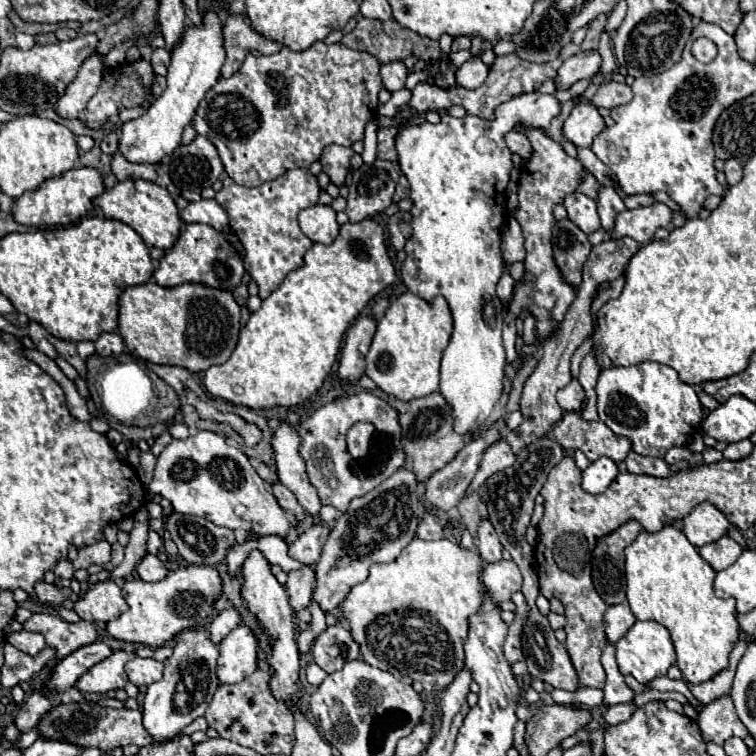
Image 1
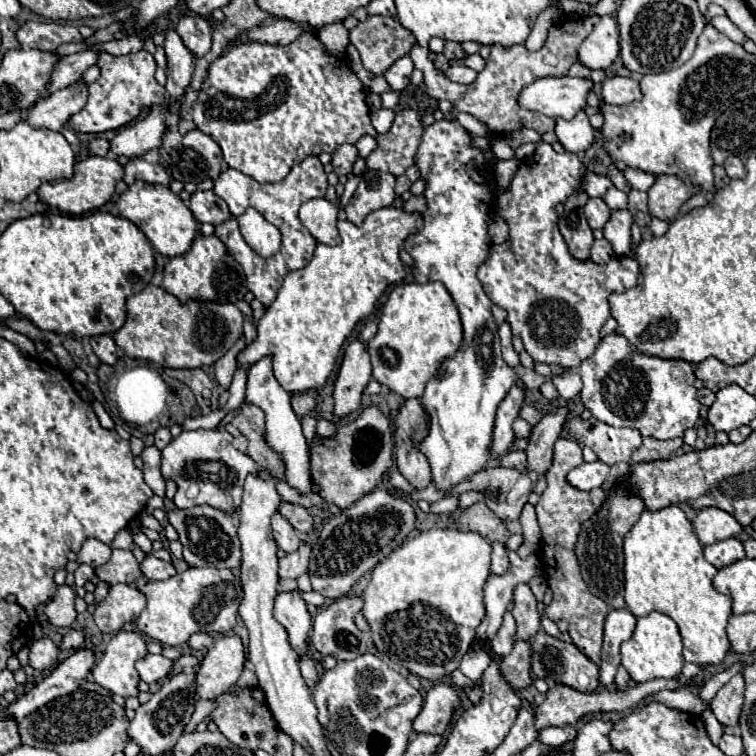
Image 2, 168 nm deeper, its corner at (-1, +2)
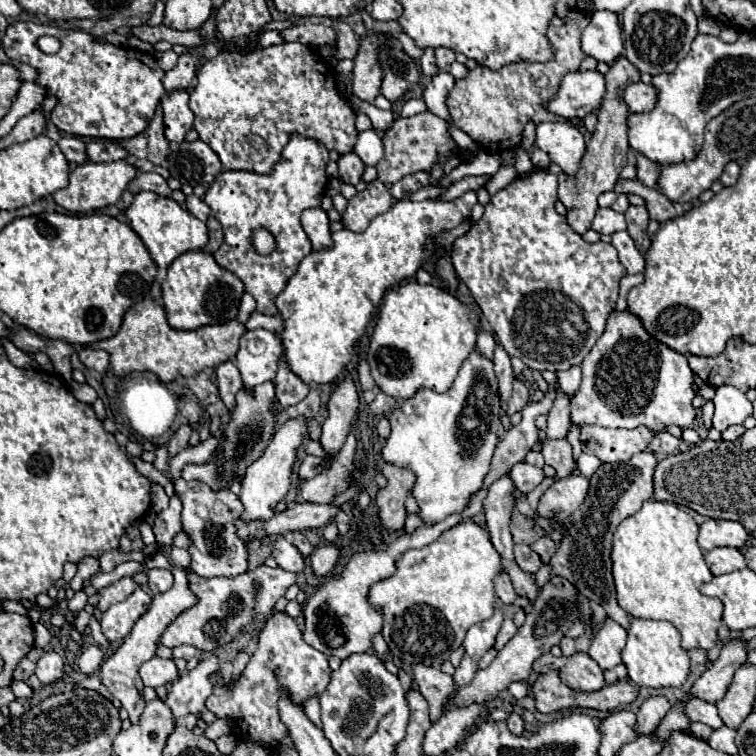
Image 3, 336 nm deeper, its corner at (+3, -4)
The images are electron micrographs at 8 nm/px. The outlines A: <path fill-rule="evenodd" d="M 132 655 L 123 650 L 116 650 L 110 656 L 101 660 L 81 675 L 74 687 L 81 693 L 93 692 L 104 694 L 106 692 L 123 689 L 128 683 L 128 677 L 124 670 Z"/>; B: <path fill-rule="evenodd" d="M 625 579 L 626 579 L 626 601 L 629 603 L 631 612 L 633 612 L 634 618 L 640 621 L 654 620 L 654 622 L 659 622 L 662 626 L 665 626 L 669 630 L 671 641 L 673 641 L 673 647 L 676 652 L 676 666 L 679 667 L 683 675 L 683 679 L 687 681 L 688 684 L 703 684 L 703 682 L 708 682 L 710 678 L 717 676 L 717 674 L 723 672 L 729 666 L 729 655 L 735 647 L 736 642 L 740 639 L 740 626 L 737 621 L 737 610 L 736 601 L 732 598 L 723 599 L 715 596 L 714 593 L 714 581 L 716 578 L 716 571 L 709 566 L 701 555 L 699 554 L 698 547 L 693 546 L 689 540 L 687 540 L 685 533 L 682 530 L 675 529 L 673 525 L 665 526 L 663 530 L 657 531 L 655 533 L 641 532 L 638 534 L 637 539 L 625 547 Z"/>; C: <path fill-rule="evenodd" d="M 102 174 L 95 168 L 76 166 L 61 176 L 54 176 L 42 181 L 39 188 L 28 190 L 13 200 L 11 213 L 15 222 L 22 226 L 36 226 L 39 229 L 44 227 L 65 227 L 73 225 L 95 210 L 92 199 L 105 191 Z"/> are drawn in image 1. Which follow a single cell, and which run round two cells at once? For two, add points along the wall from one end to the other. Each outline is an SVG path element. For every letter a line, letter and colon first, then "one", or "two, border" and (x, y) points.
A: one
B: one
C: one

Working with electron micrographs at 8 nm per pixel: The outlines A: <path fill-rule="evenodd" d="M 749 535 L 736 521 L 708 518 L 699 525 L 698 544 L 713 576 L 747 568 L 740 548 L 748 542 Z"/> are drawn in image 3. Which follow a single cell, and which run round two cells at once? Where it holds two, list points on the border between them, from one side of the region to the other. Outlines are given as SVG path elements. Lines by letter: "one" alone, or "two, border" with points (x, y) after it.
A: two, border (739, 549), (731, 546), (718, 546), (703, 551)

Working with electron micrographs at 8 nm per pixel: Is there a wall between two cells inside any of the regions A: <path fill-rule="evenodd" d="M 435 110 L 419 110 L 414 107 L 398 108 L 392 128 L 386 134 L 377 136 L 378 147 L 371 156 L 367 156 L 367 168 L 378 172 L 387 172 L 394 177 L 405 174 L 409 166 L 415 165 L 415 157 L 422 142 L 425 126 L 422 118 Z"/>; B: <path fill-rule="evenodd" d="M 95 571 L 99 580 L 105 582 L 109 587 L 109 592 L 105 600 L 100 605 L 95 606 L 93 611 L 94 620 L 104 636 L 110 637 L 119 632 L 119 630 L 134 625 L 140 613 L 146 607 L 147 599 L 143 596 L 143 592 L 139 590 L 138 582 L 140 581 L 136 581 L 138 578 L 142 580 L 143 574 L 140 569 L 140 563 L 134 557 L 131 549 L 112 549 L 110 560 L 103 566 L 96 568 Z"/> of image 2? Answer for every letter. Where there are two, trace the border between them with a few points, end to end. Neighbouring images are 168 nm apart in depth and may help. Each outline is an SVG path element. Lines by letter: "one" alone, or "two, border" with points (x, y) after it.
A: one
B: two, border (137, 584), (121, 582), (109, 587)

